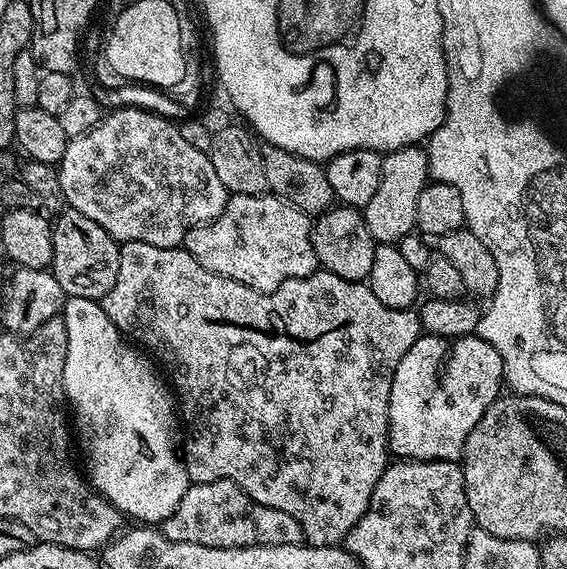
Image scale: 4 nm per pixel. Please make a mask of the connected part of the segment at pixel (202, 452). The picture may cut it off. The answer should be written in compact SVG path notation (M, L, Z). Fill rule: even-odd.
M142 241L120 243L118 281L114 281L114 289L104 295L102 306L106 317L114 321L121 335L143 348L166 372L178 396L178 411L182 416L184 468L192 483L209 483L219 479L234 481L254 501L270 505L270 509L282 509L282 513L290 513L290 517L294 517L294 521L298 521L304 530L304 538L311 546L335 547L343 544L350 529L354 529L354 525L358 525L358 521L368 512L374 485L378 485L390 462L390 385L394 381L394 369L398 369L398 361L406 357L406 349L410 349L410 345L414 345L414 341L422 334L420 317L415 310L390 309L382 305L378 297L374 297L367 282L352 283L323 269L317 269L313 275L282 281L282 285L273 291L255 291L238 281L210 273L210 269L198 265L198 261L194 261L194 257L183 246L159 248Z

